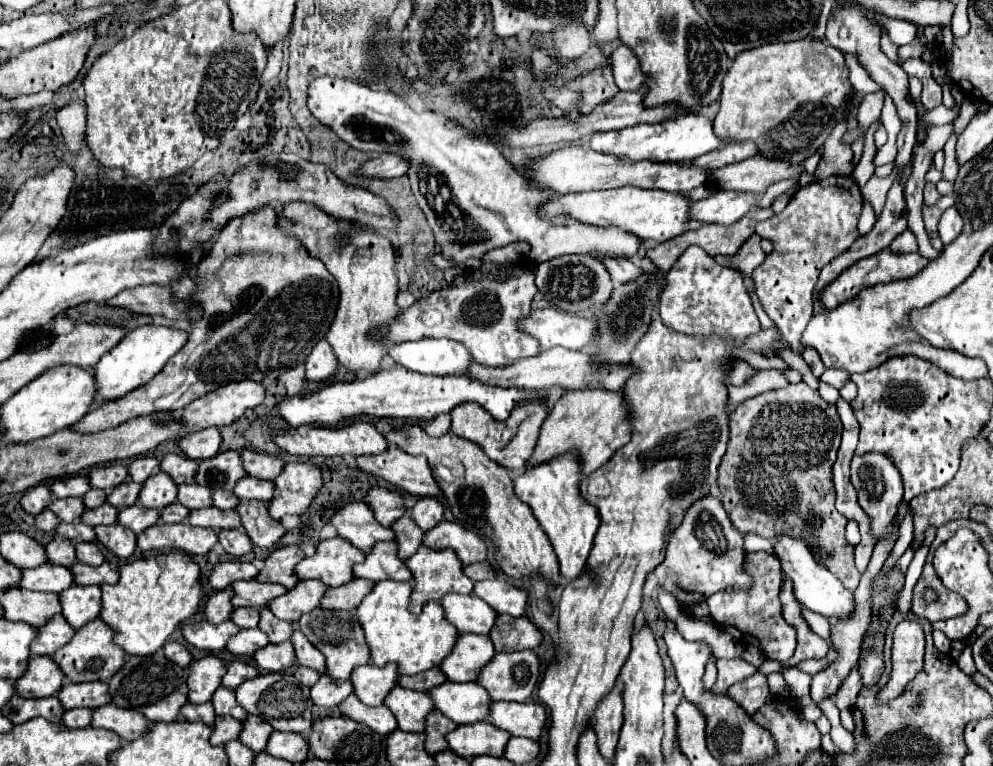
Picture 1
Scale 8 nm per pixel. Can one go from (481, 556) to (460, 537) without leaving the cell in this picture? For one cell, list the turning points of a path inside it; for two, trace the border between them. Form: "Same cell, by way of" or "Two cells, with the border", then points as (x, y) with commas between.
Same cell, by way of (474, 544)

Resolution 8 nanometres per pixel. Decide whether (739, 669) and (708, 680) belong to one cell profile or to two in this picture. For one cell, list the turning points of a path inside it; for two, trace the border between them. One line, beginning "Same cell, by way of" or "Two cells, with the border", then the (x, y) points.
Two cells, with the border (712, 689), (712, 687), (715, 685), (715, 682), (717, 682), (718, 678), (718, 668), (716, 664), (717, 659)

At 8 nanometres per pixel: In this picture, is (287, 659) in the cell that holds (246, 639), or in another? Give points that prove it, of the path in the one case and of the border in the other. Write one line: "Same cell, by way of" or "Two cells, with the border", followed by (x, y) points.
Two cells, with the border (252, 656), (253, 654), (256, 654), (261, 648), (265, 648), (265, 646), (268, 646), (270, 643)

